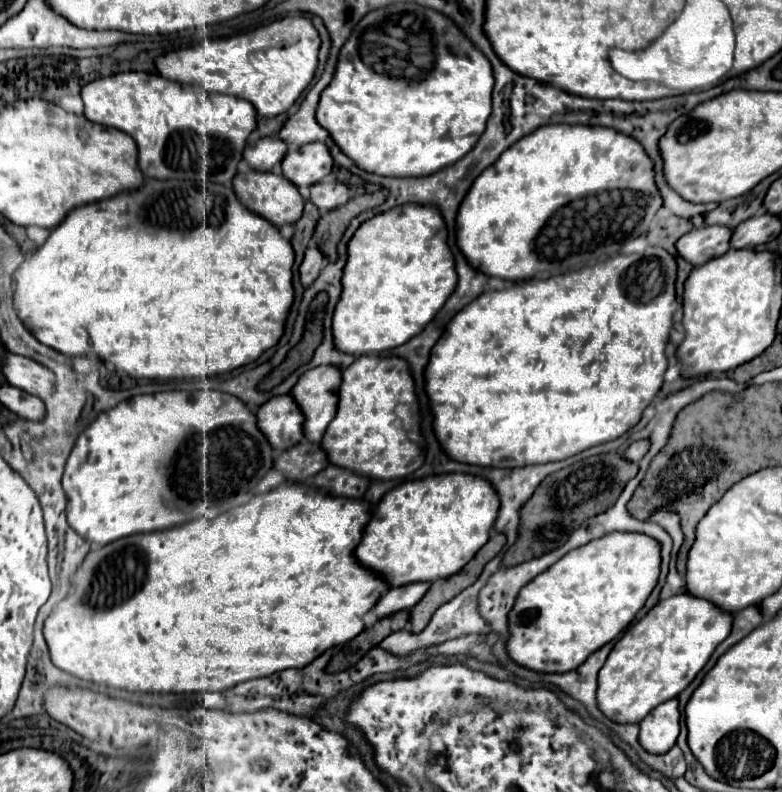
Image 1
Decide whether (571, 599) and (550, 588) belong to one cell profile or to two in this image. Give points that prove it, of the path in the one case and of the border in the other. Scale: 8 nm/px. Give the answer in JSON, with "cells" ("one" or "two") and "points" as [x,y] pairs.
{"cells":"one","points":[[565,602]]}

